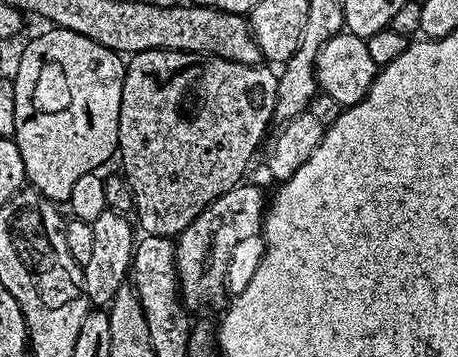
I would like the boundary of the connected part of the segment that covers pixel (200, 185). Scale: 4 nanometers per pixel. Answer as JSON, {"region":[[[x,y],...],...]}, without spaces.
{"region":[[[146,49],[126,62],[117,157],[123,160],[121,173],[134,197],[138,228],[146,236],[178,238],[209,203],[246,178],[243,176],[259,144],[260,149],[264,144],[267,128],[273,125],[278,82],[278,72],[266,64],[243,65],[224,57],[182,53],[179,49]]]}

